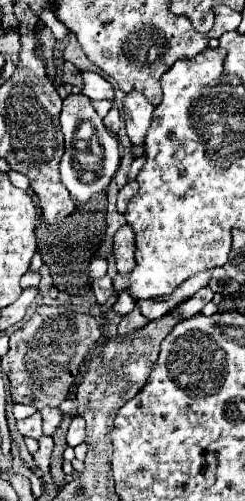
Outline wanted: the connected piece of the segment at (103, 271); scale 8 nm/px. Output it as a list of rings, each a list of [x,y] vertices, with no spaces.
[[[97,257],[97,259],[93,259],[91,261],[91,265],[89,265],[89,275],[91,275],[91,279],[99,279],[99,277],[105,277],[107,275],[107,259],[103,259],[103,257]]]

